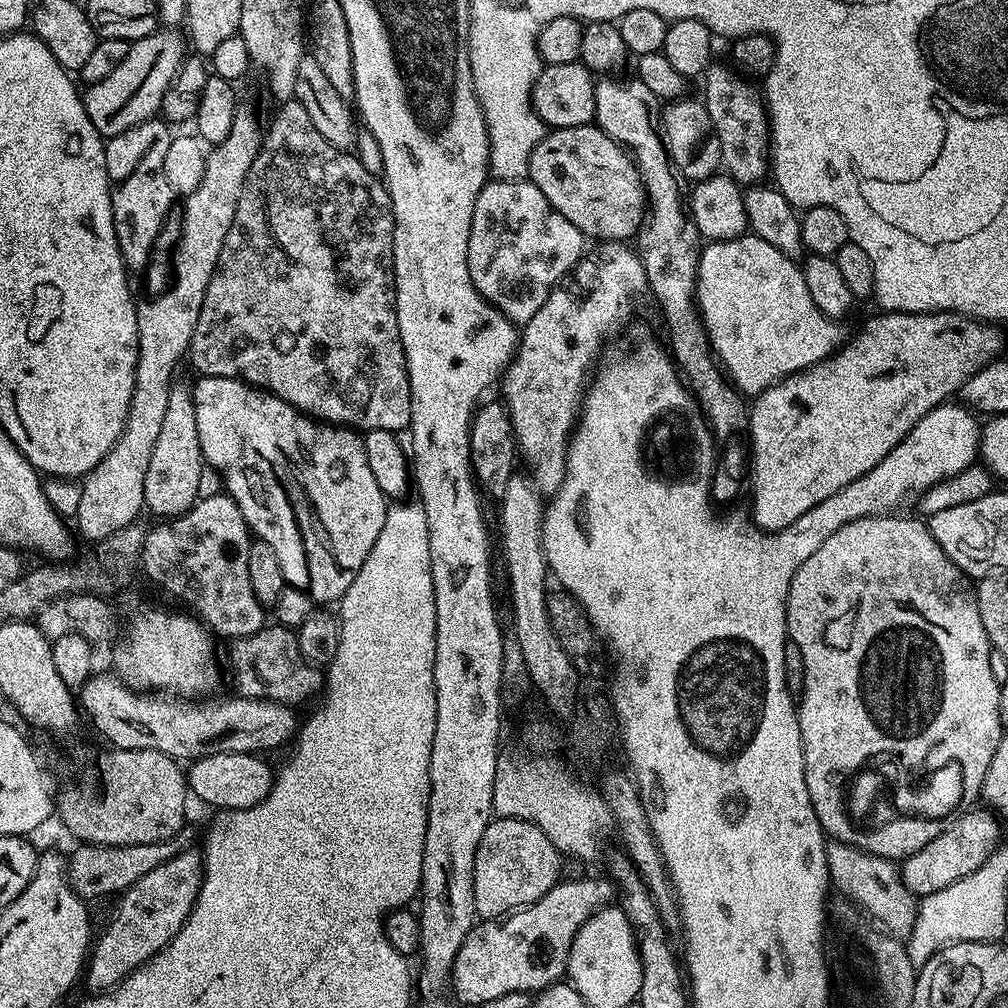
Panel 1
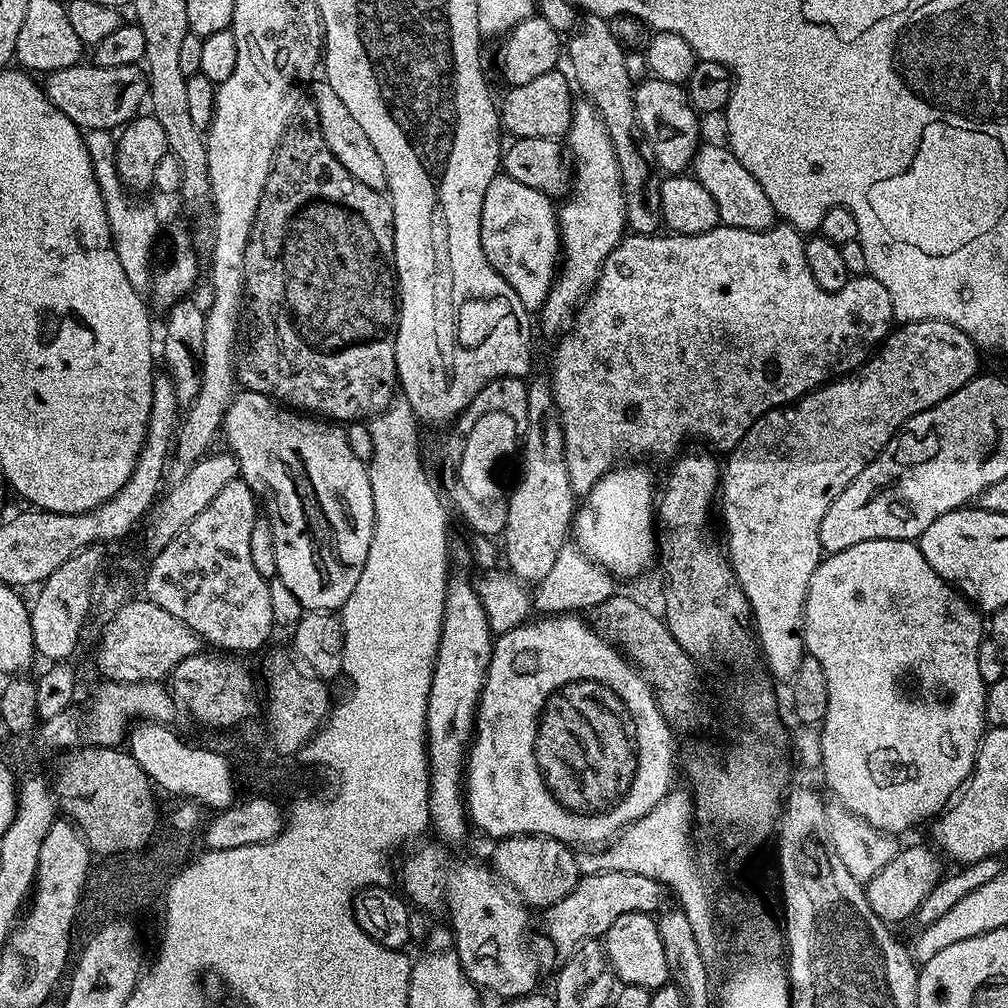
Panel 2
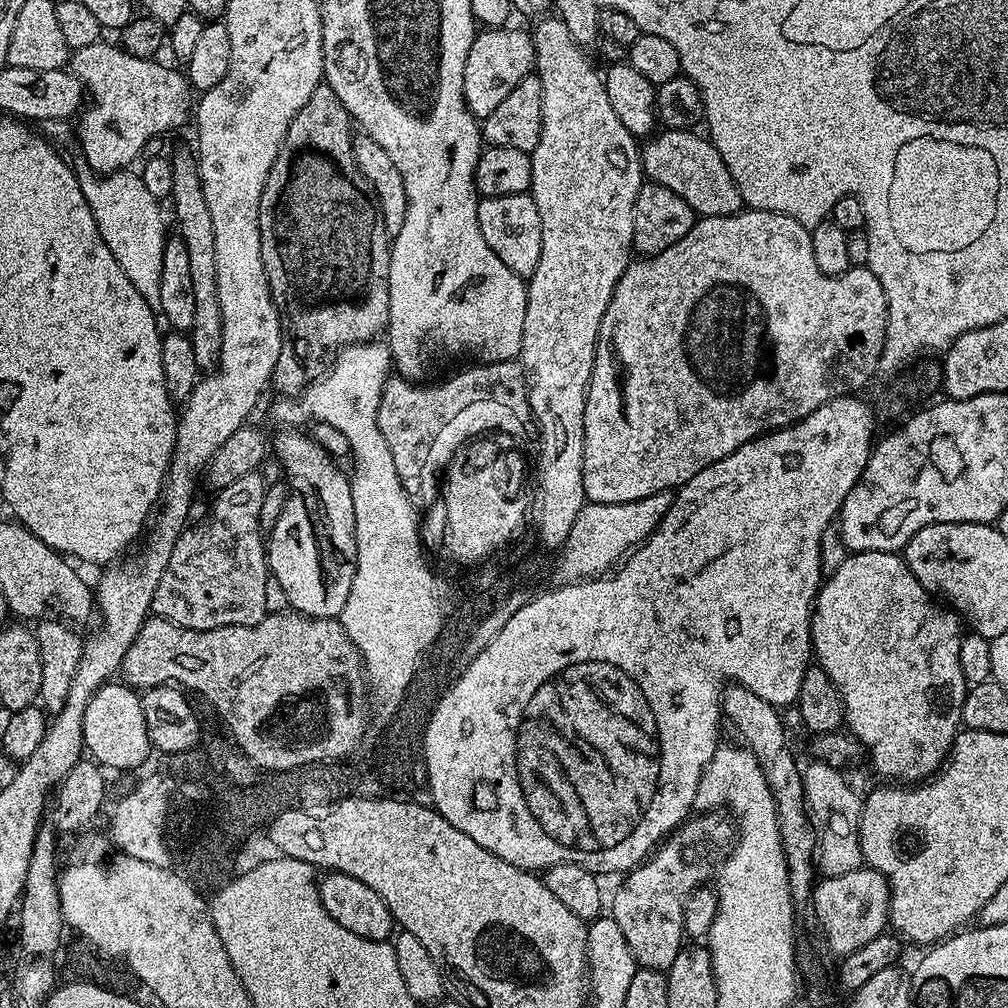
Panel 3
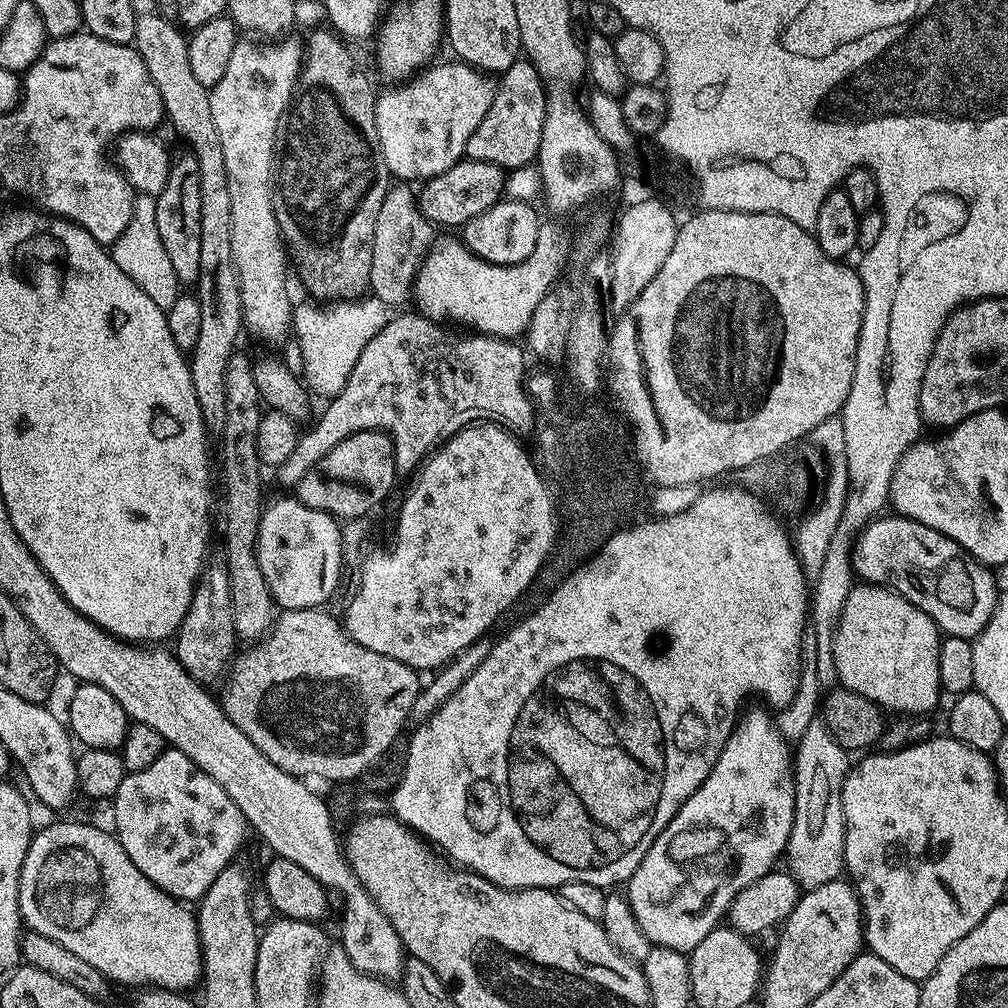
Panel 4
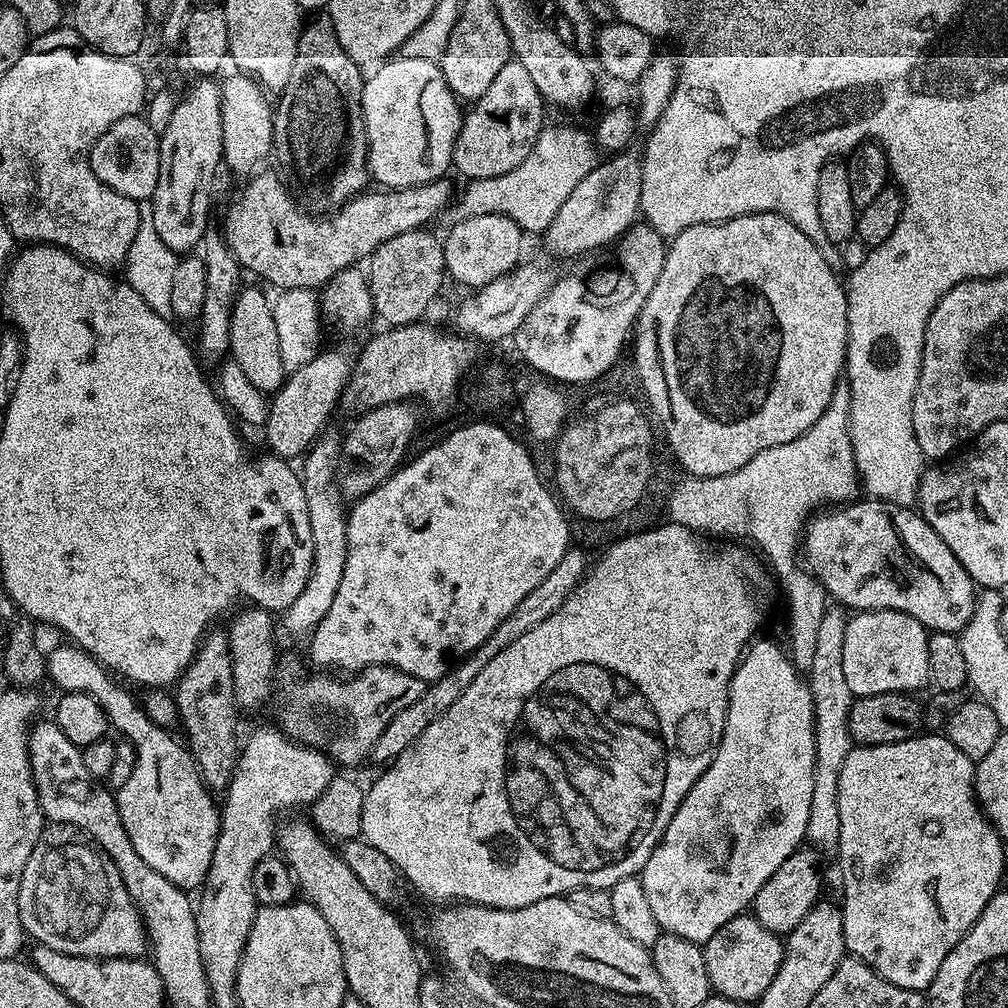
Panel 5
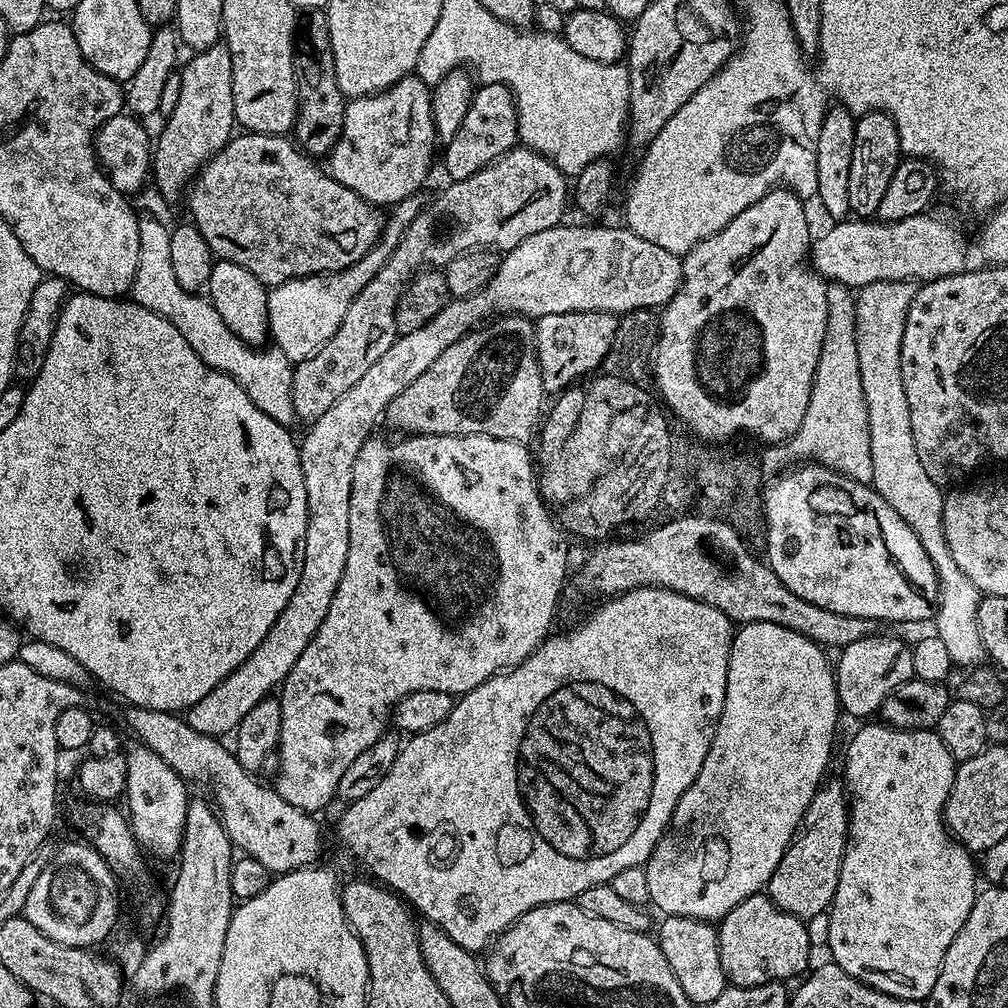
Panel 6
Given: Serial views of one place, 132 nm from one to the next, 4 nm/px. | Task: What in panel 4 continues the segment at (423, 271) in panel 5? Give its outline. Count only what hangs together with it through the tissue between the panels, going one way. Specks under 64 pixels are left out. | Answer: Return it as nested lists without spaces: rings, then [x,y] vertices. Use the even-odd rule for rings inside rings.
[[[408,182],[393,183],[382,202],[382,210],[378,210],[374,226],[374,246],[370,254],[370,292],[382,302],[393,306],[399,305],[407,290],[409,293],[409,281],[407,284],[404,279],[407,276],[409,279],[418,257],[429,243],[430,221],[420,213],[418,196],[414,188],[412,192],[412,188],[413,185]]]

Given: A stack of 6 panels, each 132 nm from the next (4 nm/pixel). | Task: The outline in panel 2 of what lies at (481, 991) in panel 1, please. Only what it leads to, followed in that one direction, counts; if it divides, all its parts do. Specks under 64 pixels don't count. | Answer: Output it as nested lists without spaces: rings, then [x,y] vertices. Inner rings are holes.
[[[594,872],[581,875],[580,881],[562,898],[562,902],[554,902],[543,909],[544,932],[550,943],[556,947],[560,958],[567,958],[588,940],[596,940],[622,918],[622,914],[635,912],[657,913],[664,900],[666,889],[654,878],[646,878],[646,874],[626,874],[625,872]]]

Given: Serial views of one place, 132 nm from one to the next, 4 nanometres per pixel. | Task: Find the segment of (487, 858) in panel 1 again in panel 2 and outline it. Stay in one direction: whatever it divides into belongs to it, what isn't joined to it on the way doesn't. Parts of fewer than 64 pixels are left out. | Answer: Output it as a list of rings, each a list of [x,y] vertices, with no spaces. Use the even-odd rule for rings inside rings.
[[[509,836],[497,839],[495,844],[490,859],[491,871],[533,909],[543,910],[554,902],[562,902],[562,898],[566,898],[580,881],[582,873],[576,865],[577,853],[560,840],[549,836]]]

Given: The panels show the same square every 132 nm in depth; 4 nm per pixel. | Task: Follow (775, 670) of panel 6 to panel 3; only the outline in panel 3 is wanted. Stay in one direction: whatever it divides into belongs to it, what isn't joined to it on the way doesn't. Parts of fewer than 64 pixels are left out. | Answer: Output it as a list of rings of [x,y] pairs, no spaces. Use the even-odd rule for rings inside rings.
[[[716,810],[696,814],[685,820],[643,863],[623,877],[624,885],[612,896],[610,914],[622,929],[626,946],[639,967],[667,970],[674,958],[678,958],[686,940],[686,894],[713,879],[714,869],[727,857],[733,843],[734,824],[727,815]]]

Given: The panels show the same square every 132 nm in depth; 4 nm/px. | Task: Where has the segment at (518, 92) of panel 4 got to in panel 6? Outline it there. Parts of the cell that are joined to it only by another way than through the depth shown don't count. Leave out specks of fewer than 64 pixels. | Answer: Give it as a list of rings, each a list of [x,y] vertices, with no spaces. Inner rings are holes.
[[[480,84],[473,91],[470,110],[466,110],[466,118],[462,118],[462,126],[458,126],[458,134],[447,141],[444,152],[444,168],[448,171],[449,181],[470,178],[470,174],[478,174],[490,162],[494,162],[502,154],[506,154],[518,144],[518,114],[516,113],[516,97],[512,91],[501,84]]]

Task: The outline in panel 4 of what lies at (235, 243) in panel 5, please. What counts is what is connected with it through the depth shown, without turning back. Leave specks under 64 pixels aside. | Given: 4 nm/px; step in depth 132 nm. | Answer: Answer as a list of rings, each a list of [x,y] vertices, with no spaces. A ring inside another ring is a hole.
[[[461,158],[450,170],[440,176],[431,177],[424,189],[419,189],[420,213],[430,222],[445,220],[448,224],[463,226],[467,220],[490,210],[500,203],[506,192],[506,172],[494,162],[478,162]]]

